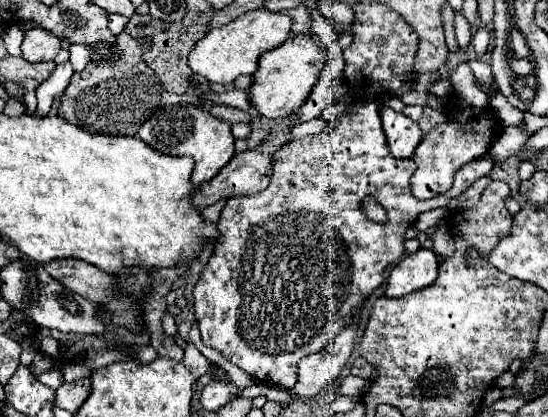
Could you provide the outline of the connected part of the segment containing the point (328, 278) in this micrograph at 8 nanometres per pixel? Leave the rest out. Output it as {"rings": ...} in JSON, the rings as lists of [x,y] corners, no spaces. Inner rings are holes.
{"rings":[[[366,101],[366,103],[356,103],[348,109],[348,113],[344,113],[340,119],[338,119],[338,125],[330,131],[324,131],[320,135],[308,135],[304,139],[298,139],[298,141],[292,141],[292,143],[286,143],[278,153],[276,153],[276,163],[274,163],[274,173],[270,177],[270,185],[260,191],[260,193],[254,193],[254,195],[248,195],[248,197],[230,197],[222,215],[220,215],[220,221],[218,221],[218,229],[220,229],[220,241],[214,245],[214,255],[208,259],[206,267],[202,269],[200,273],[200,279],[198,283],[194,285],[194,291],[192,291],[192,297],[194,297],[194,315],[198,319],[198,327],[200,327],[200,337],[202,337],[202,343],[206,347],[212,347],[216,351],[220,351],[230,363],[234,363],[236,367],[244,369],[246,373],[250,373],[256,381],[260,383],[268,383],[268,385],[280,385],[280,387],[294,387],[296,385],[296,379],[298,379],[298,361],[306,355],[312,355],[312,353],[318,353],[322,351],[336,335],[338,331],[346,325],[348,317],[352,315],[352,311],[364,301],[368,299],[368,295],[380,287],[384,283],[384,273],[386,269],[396,263],[402,253],[404,253],[404,233],[406,229],[410,229],[416,221],[416,217],[424,211],[432,211],[432,209],[440,209],[440,207],[448,207],[450,199],[458,197],[460,193],[464,193],[476,179],[488,175],[492,171],[494,163],[492,159],[486,155],[486,157],[480,157],[478,161],[470,161],[466,163],[462,169],[458,169],[458,173],[454,175],[454,185],[450,191],[442,193],[442,197],[434,197],[434,199],[426,199],[426,201],[418,201],[412,191],[410,191],[410,177],[414,173],[414,161],[412,159],[396,159],[396,157],[390,157],[390,151],[386,149],[386,135],[382,133],[382,121],[380,121],[380,113],[378,113],[378,107],[376,103],[372,101]],[[364,197],[374,197],[376,203],[380,207],[386,209],[388,213],[388,221],[386,223],[376,223],[376,221],[370,221],[366,215],[364,215],[364,209],[362,209],[362,201]]]}

